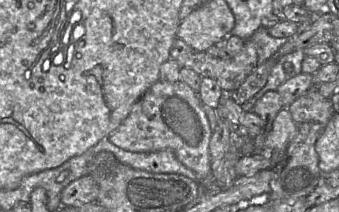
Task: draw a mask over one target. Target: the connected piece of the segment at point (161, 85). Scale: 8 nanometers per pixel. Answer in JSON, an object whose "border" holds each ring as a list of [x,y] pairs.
{"border":[[[168,59],[160,66],[158,80],[133,105],[129,115],[110,133],[108,140],[127,151],[150,153],[170,150],[179,162],[191,169],[201,188],[213,186],[209,143],[213,134],[202,102],[180,77],[177,61]]]}

